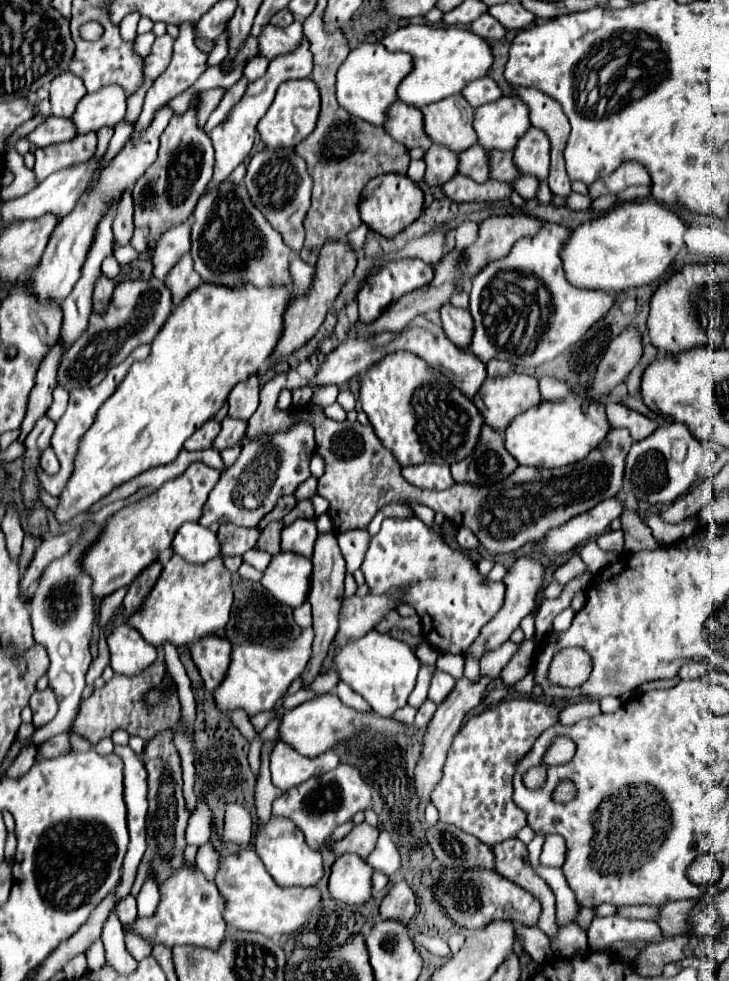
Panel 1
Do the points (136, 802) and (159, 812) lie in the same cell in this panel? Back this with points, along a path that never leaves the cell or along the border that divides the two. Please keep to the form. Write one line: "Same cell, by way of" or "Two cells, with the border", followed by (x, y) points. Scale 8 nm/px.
Two cells, with the border (132, 887), (138, 867), (147, 849), (148, 772), (142, 757)

